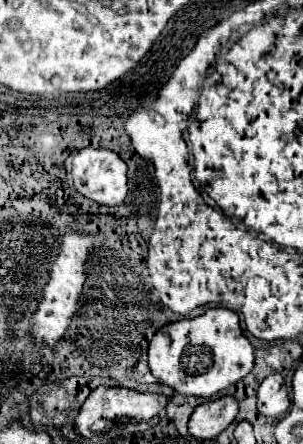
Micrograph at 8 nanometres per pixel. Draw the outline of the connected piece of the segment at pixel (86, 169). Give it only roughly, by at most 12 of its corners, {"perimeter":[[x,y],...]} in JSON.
{"perimeter":[[81,149],[75,189],[121,205],[127,163],[109,149]]}

